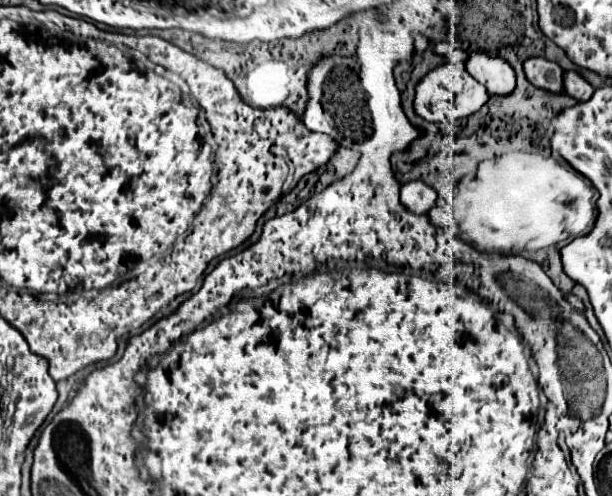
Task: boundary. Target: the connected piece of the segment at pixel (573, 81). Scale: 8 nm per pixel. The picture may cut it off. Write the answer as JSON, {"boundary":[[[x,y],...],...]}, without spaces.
{"boundary":[[[569,70],[569,72],[563,74],[563,86],[565,86],[565,92],[567,92],[569,96],[573,96],[575,100],[579,100],[579,102],[589,100],[591,94],[593,94],[593,90],[595,90],[595,88],[593,88],[581,74],[577,74],[575,70]]]}

